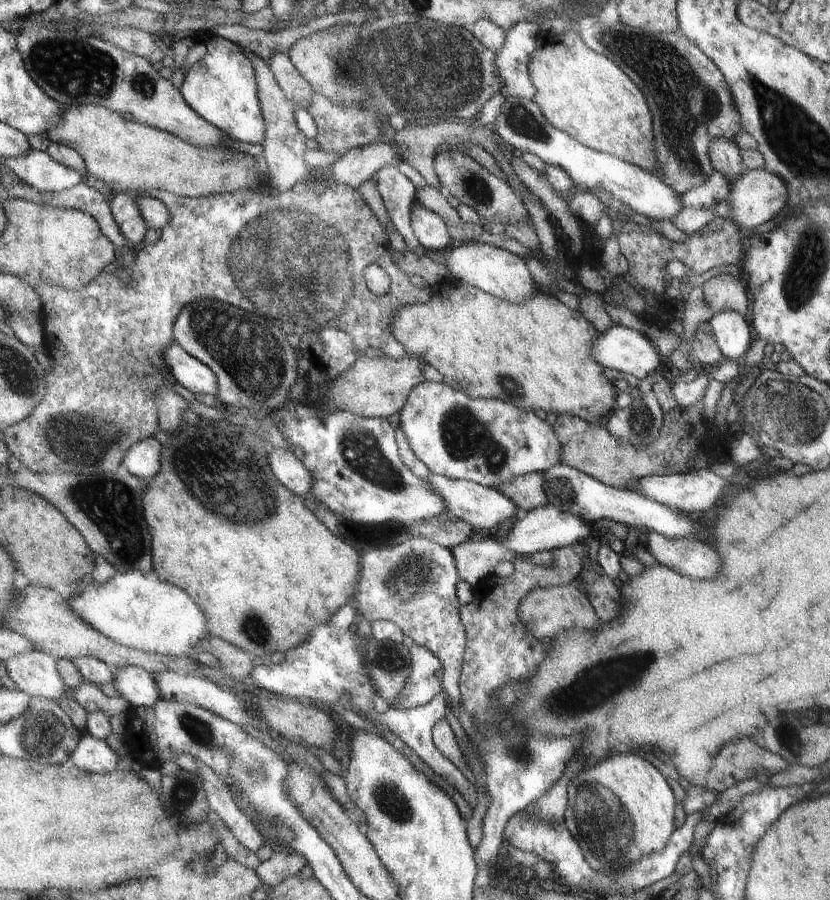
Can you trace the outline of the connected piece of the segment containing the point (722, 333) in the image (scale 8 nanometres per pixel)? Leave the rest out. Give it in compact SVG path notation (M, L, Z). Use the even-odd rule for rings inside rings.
M721 312L711 322L713 336L727 362L739 362L749 350L749 322L737 312Z

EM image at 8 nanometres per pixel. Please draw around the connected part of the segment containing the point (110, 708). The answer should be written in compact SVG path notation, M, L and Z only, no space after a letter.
M85 682L83 688L79 688L75 692L75 702L87 712L87 714L95 714L95 712L103 712L107 716L121 716L131 708L131 702L125 700L123 696L115 696L109 698L105 696L105 692L101 690L101 686L93 684L93 682Z

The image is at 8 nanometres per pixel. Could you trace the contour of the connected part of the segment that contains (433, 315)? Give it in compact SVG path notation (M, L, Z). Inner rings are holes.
M455 278L439 282L431 292L431 302L397 310L393 332L407 348L409 356L419 356L425 364L435 366L445 376L445 384L465 390L471 396L501 398L521 408L547 408L555 410L557 416L573 414L591 422L607 416L613 406L617 406L617 388L603 376L603 364L591 356L591 344L599 336L599 328L581 310L571 310L543 288L523 304L513 304Z

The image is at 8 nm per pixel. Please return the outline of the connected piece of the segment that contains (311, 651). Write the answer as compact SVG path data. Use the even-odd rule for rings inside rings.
M353 604L343 606L343 610L335 612L335 616L327 624L317 626L311 632L311 636L307 638L307 642L303 642L295 650L289 650L281 664L269 664L269 666L255 668L255 672L253 672L255 684L259 686L259 690L267 690L267 692L273 692L273 694L283 694L289 700L307 698L307 700L313 700L313 702L319 702L319 704L327 704L329 708L343 706L345 710L355 712L363 720L367 718L367 722L371 722L371 724L385 726L391 734L395 734L401 742L405 742L417 756L421 756L423 762L427 762L437 774L441 774L449 784L453 784L465 796L465 800L471 804L471 808L475 808L477 792L475 792L473 780L467 778L435 746L433 730L441 720L445 720L445 714L447 714L447 694L445 692L437 694L433 698L433 702L429 702L425 706L411 708L411 710L389 708L383 714L375 710L373 696L377 692L375 692L373 680L369 676L369 670L365 666L365 654L367 654L367 648L369 648L373 638L371 636L365 638L357 630L351 628L357 612L359 610Z

